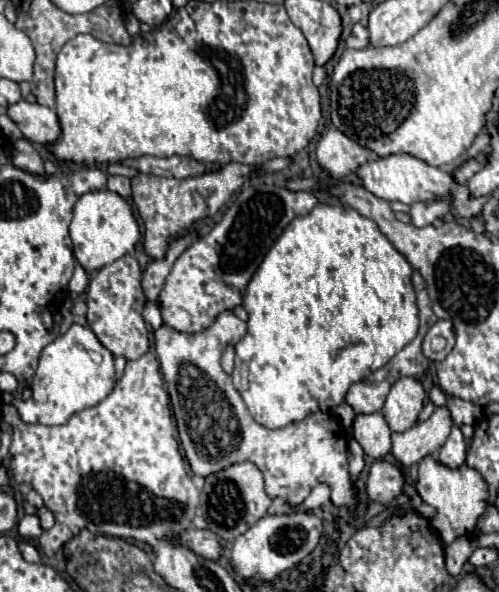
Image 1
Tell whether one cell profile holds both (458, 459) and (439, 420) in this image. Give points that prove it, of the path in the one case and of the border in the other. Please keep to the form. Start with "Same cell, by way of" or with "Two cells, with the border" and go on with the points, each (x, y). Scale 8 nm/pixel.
Two cells, with the border (436, 457), (441, 446), (445, 444), (446, 439), (449, 437), (454, 425)

